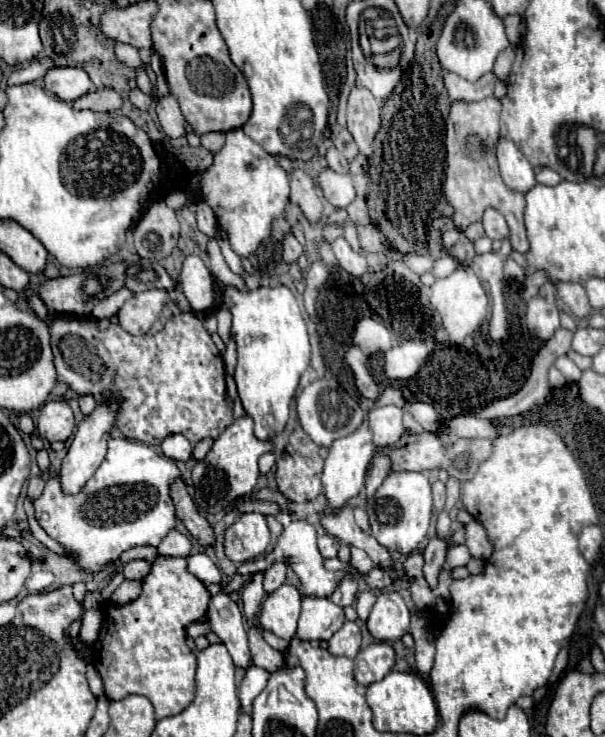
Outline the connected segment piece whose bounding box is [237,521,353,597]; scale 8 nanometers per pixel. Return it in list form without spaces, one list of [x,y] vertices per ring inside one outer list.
[[[291,521],[285,529],[283,529],[283,533],[281,533],[281,537],[279,537],[279,541],[277,541],[277,545],[275,545],[275,549],[271,551],[271,553],[267,553],[263,559],[261,557],[257,557],[257,559],[253,561],[247,561],[242,563],[238,569],[237,573],[240,574],[254,574],[257,571],[266,571],[271,567],[271,563],[275,563],[275,561],[285,561],[285,563],[289,563],[291,565],[291,569],[297,573],[297,577],[301,579],[301,585],[303,585],[303,593],[305,595],[319,595],[319,597],[327,597],[327,595],[331,595],[333,593],[333,589],[337,587],[337,583],[341,581],[341,577],[347,573],[347,571],[351,571],[353,567],[347,567],[345,571],[327,571],[325,567],[323,567],[323,555],[319,553],[319,547],[317,547],[317,531],[315,531],[315,527],[311,525],[311,523],[307,523],[307,521]]]

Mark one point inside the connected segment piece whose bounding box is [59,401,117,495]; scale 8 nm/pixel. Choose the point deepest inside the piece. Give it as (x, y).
(87, 450)

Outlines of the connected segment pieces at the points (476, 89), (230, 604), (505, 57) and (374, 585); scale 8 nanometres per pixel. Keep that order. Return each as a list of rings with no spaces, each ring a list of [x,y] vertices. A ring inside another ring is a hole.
[[[443,71],[443,79],[445,79],[445,89],[449,93],[449,99],[451,101],[467,101],[467,103],[493,95],[493,87],[497,81],[497,77],[493,73],[487,73],[481,79],[481,83],[469,83],[451,71]]]
[[[219,593],[211,597],[211,605],[207,609],[207,621],[205,623],[193,623],[189,627],[189,633],[195,637],[205,635],[207,631],[213,631],[219,635],[219,639],[225,643],[229,655],[233,657],[233,663],[247,669],[251,663],[251,653],[247,645],[247,633],[243,629],[241,611],[235,601],[229,601],[229,595]]]
[[[513,45],[507,47],[507,49],[497,57],[495,67],[493,67],[493,73],[495,73],[501,81],[507,79],[509,71],[511,71],[511,63],[513,63],[513,59],[515,59],[515,47],[513,47]]]
[[[379,567],[371,569],[371,571],[365,575],[365,581],[367,581],[369,589],[385,589],[385,587],[391,585],[389,575],[383,573],[383,569],[379,569]]]

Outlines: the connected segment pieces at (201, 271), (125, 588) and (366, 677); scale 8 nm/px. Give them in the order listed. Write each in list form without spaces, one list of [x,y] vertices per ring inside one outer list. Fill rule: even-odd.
[[[189,255],[183,261],[179,283],[195,313],[207,311],[213,305],[215,301],[213,275],[209,273],[207,265],[199,259],[199,255]]]
[[[125,579],[125,581],[117,587],[117,591],[113,593],[111,601],[113,601],[115,605],[125,605],[125,603],[135,601],[139,595],[141,595],[141,581],[129,581],[129,579]]]
[[[371,643],[355,657],[355,679],[361,685],[371,685],[383,679],[395,665],[395,649],[391,643]]]

